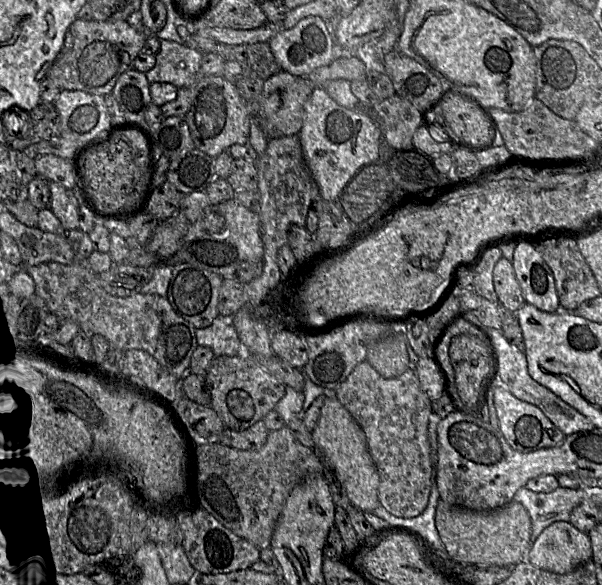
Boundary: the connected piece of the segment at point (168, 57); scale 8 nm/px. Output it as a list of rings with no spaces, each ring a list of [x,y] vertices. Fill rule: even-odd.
[[[160,40],[160,51],[156,55],[153,69],[146,72],[146,78],[152,83],[169,83],[177,89],[191,87],[201,76],[201,63],[203,53],[177,42]]]

